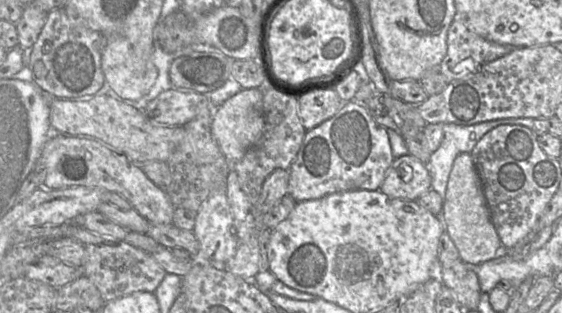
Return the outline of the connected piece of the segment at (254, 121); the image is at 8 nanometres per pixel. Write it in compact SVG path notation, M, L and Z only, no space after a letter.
M263 87L243 89L213 111L212 133L226 160L236 163L256 145L264 132Z

